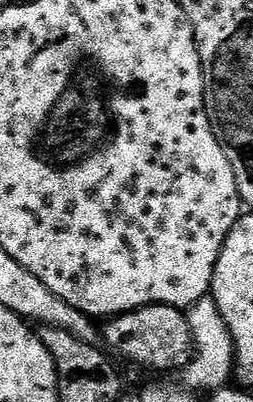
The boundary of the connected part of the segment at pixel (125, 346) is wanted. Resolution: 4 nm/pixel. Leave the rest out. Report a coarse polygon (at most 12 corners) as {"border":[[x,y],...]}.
{"border":[[153,305],[106,320],[101,339],[151,371],[189,365],[186,314]]}

